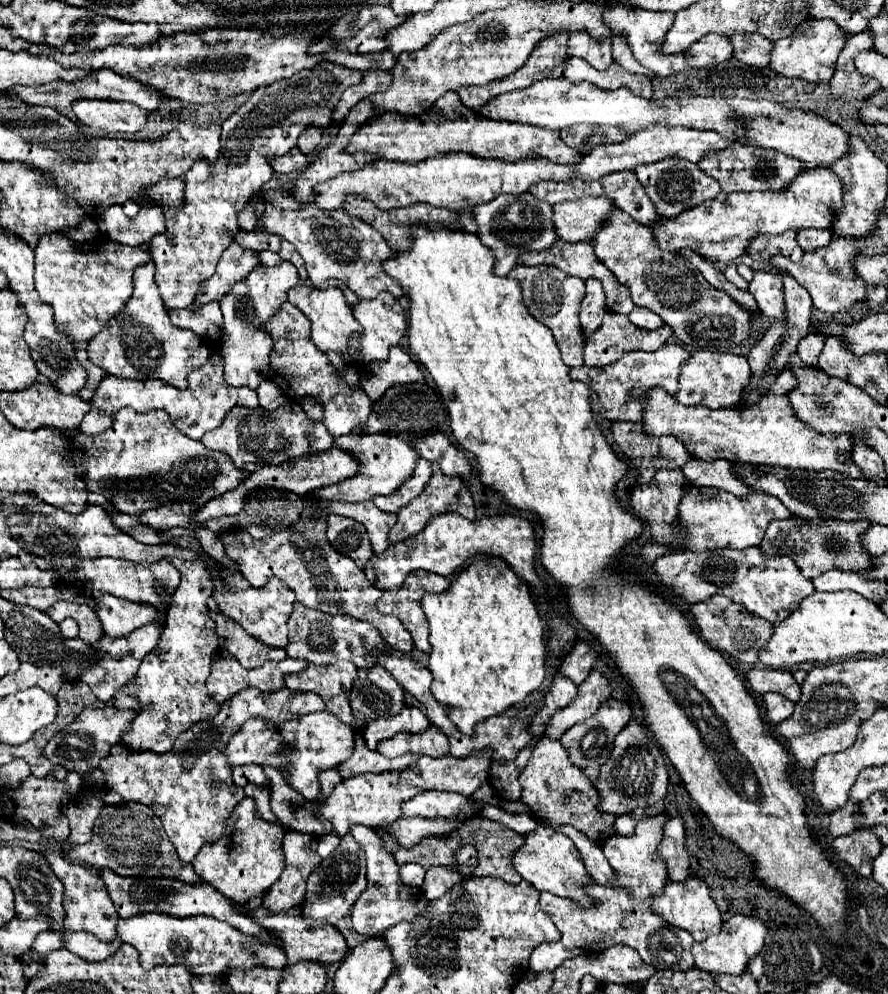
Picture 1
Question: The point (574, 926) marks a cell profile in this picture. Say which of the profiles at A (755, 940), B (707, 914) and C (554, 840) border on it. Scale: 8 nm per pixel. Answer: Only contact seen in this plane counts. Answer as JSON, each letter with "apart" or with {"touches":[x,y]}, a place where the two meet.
{"A":{"touches":[692,954]},"B":{"touches":[664,918]},"C":{"touches":[574,899]}}

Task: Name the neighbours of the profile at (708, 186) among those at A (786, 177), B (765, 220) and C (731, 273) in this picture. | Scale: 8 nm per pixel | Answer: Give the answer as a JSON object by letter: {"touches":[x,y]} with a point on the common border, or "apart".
{"A":{"touches":[709,175]},"B":{"touches":[681,212]},"C":"apart"}

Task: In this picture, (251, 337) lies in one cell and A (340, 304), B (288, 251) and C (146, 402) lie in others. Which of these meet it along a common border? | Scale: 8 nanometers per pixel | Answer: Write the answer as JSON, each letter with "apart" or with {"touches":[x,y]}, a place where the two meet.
{"A":{"touches":[288,291]},"B":{"touches":[294,266]},"C":{"touches":[224,377]}}

